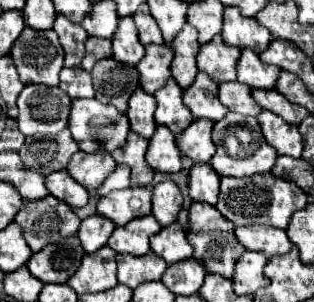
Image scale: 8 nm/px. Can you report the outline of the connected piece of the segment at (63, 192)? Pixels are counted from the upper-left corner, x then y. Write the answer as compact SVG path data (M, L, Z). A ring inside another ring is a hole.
M54 171L46 175L46 187L56 199L68 203L70 207L84 207L90 197L86 187L76 183L76 179L68 175L68 171Z

